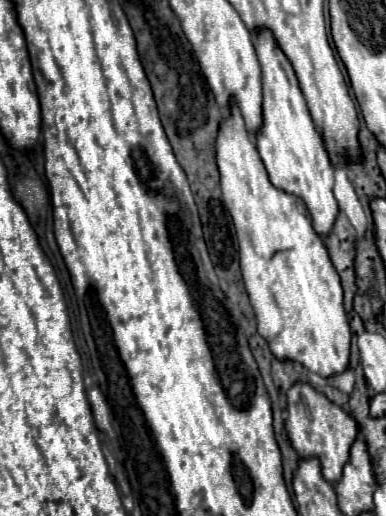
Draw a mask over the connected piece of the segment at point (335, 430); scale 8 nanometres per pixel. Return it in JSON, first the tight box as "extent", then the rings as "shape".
{"extent":[286,382,358,482],"shape":[[[296,382],[286,392],[288,396],[288,416],[286,416],[286,430],[294,450],[306,458],[316,456],[322,466],[322,474],[328,482],[336,482],[342,476],[342,468],[350,456],[350,446],[356,440],[358,424],[356,420],[338,404],[330,402],[322,392],[314,390],[306,382]]]}

